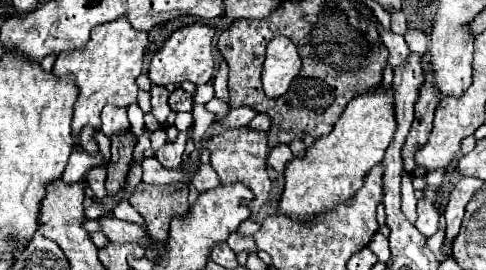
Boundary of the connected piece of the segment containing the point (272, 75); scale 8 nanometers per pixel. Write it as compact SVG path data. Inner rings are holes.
M286 36L272 38L266 48L266 60L262 70L262 84L264 92L274 94L274 98L280 98L288 92L292 80L302 70L302 58L298 54L298 48L290 42Z

